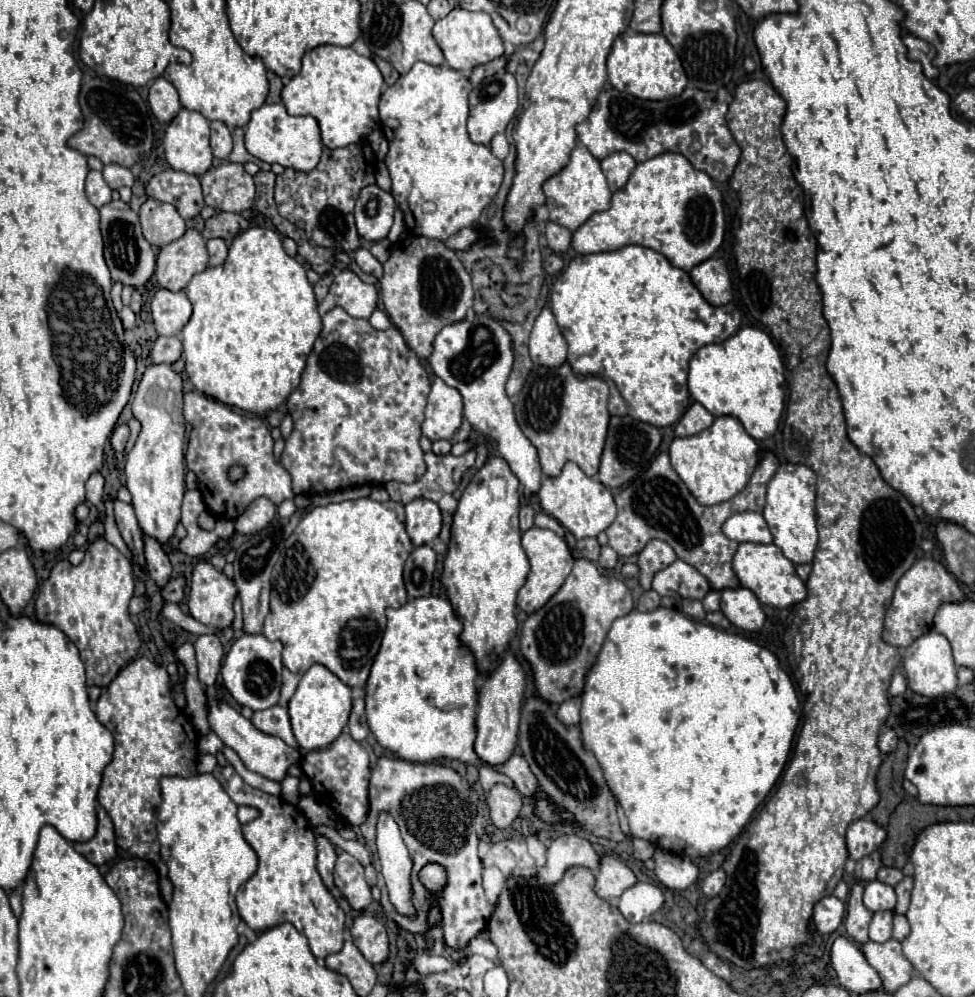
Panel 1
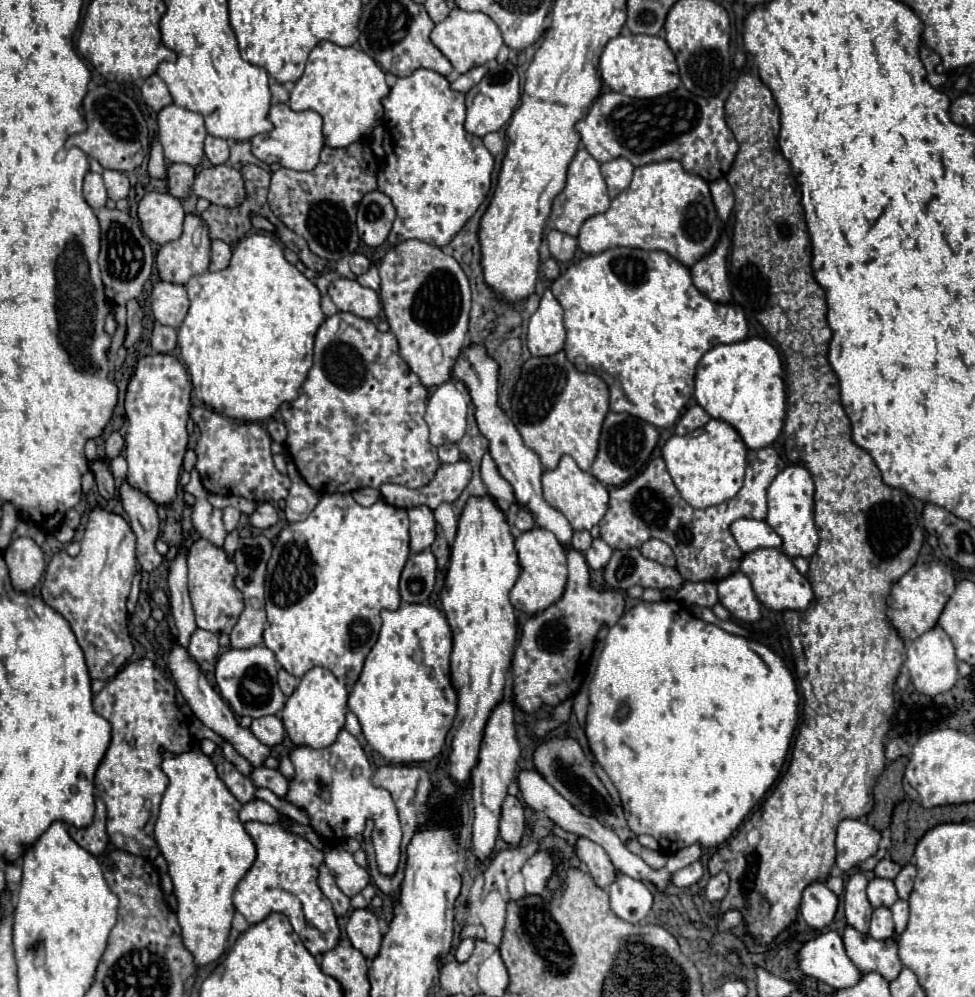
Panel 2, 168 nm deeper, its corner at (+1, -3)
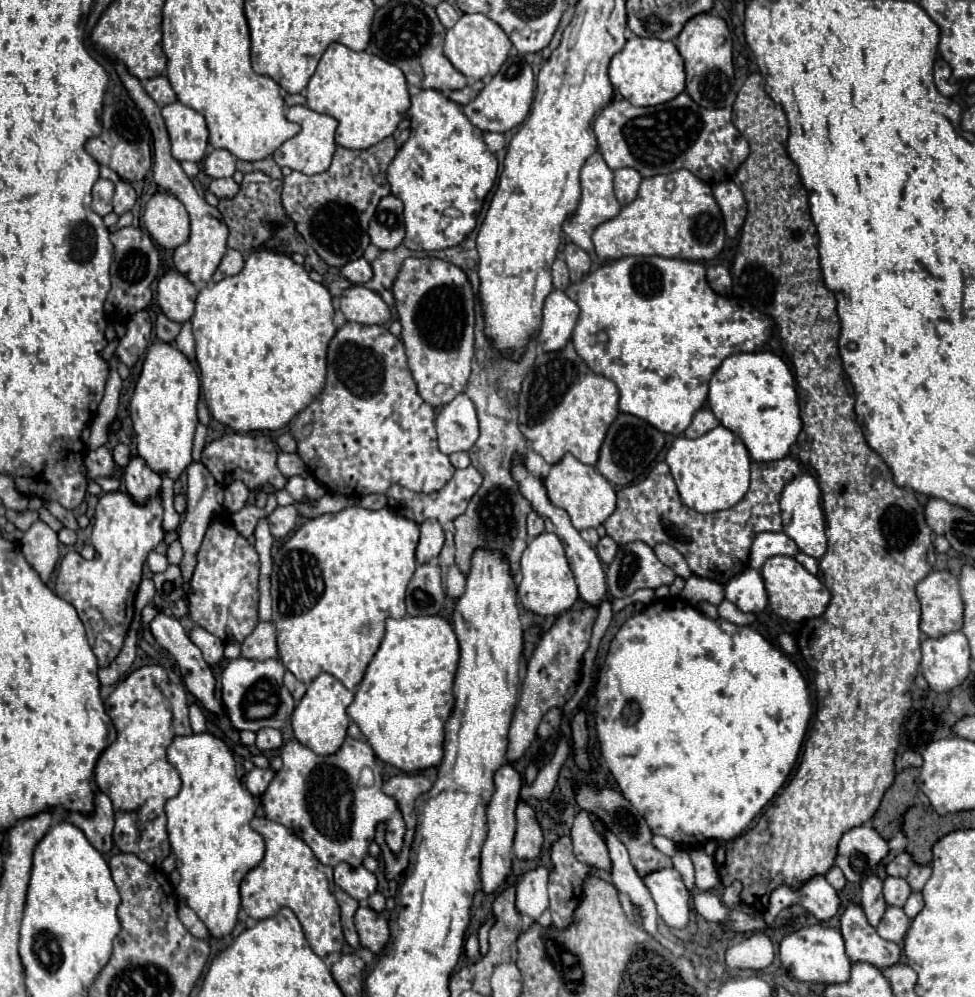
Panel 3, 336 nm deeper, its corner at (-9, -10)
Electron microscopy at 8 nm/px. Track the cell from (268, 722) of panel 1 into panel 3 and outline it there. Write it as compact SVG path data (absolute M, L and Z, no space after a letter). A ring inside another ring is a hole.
M260 730L256 736L256 748L260 752L268 752L268 750L278 750L282 746L282 732L280 730Z

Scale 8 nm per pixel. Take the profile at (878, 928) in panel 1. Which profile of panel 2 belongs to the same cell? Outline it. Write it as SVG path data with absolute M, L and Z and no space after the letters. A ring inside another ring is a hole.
M876 907L872 913L868 933L874 939L890 939L894 935L894 919L888 907Z

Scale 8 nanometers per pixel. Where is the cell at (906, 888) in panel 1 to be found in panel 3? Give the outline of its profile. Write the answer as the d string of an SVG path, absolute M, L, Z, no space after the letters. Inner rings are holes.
M914 864L912 870L910 870L910 874L908 874L908 878L906 878L906 882L912 888L912 892L922 892L922 888L924 888L926 880L930 878L930 874L932 874L930 866L918 866L918 864Z

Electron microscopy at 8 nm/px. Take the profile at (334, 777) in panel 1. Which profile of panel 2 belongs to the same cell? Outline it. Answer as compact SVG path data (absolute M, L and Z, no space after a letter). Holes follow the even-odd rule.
M342 729L338 733L338 739L330 747L294 747L290 755L294 763L294 779L288 781L288 795L284 795L284 799L300 807L302 811L314 811L314 815L308 815L308 819L312 823L312 829L326 841L342 841L346 837L360 841L364 823L372 819L374 830L371 840L378 868L384 875L392 875L400 861L402 841L398 811L390 793L382 787L372 785L372 767L358 739L346 729ZM356 765L362 767L362 775L354 779L352 773Z

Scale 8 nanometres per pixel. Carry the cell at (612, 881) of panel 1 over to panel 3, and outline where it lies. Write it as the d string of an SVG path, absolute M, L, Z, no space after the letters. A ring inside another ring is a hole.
M578 810L572 826L572 844L574 844L574 854L580 862L594 866L596 870L602 872L612 872L612 860L608 858L608 846L606 842L598 836L598 832L592 826L592 818L588 812Z

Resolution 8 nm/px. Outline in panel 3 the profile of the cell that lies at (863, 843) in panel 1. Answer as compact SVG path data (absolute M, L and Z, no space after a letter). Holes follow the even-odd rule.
M856 826L842 836L836 866L848 882L862 882L886 854L888 842L872 826Z

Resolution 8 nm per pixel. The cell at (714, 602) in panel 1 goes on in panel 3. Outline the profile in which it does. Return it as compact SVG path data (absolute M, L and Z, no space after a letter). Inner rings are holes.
M690 576L686 580L686 586L684 586L680 596L690 606L698 606L700 602L710 602L710 604L718 606L724 600L724 586L718 584L718 582L712 582L708 578Z

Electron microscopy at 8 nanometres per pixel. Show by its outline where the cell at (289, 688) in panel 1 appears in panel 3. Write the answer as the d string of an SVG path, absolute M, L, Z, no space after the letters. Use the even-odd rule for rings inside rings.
M286 672L286 676L284 676L284 684L286 684L286 688L290 690L290 694L294 696L296 702L300 702L300 698L306 694L306 688L308 688L304 682L296 680L292 672Z

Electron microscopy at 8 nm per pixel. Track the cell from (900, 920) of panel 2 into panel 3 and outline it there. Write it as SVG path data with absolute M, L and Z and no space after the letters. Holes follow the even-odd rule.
M912 892L910 894L910 898L906 900L906 904L904 904L904 912L906 912L906 916L912 920L912 918L916 918L916 914L922 910L922 906L924 906L924 902L922 902L922 894L918 894L918 892Z

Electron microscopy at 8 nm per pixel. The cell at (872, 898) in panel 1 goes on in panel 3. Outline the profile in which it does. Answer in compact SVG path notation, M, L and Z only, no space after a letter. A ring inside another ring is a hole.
M890 876L884 880L884 890L882 892L884 892L886 904L888 906L898 906L898 908L902 908L904 902L908 900L908 896L912 894L912 890L910 890L910 886L904 878L890 878Z

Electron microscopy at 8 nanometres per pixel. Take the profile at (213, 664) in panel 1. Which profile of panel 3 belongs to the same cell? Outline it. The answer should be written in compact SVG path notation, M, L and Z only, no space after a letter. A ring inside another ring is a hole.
M194 628L194 630L190 632L190 640L200 648L204 660L206 660L210 666L214 666L214 664L218 664L218 662L222 660L222 656L224 656L224 642L222 642L220 638L212 636L212 634L206 632L204 628Z

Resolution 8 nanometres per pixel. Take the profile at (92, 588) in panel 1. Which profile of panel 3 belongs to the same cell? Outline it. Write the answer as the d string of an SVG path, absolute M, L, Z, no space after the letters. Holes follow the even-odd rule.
M126 492L104 494L96 504L90 540L98 558L82 560L78 552L68 552L60 562L54 592L76 608L78 618L86 628L92 652L98 658L98 666L106 668L120 654L134 618L134 596L142 580L142 566L150 550L164 540L160 496L150 498L146 506L138 506Z

